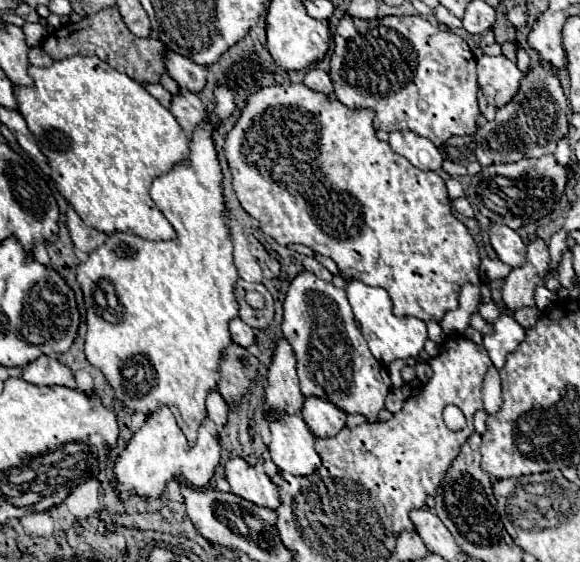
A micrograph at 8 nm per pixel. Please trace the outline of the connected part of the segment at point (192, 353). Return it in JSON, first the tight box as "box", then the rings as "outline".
{"box":[76,120,238,446],"outline":[[[212,120],[198,126],[190,138],[190,164],[176,164],[168,174],[156,178],[150,190],[160,212],[176,228],[176,240],[132,240],[132,236],[116,232],[76,268],[76,280],[84,292],[86,306],[84,354],[112,386],[116,408],[150,416],[160,406],[168,406],[190,446],[196,444],[198,428],[206,420],[206,396],[218,388],[224,348],[232,344],[228,324],[238,318],[238,302],[234,296],[238,272],[232,260],[232,240],[222,200],[222,172],[212,130]]]}

